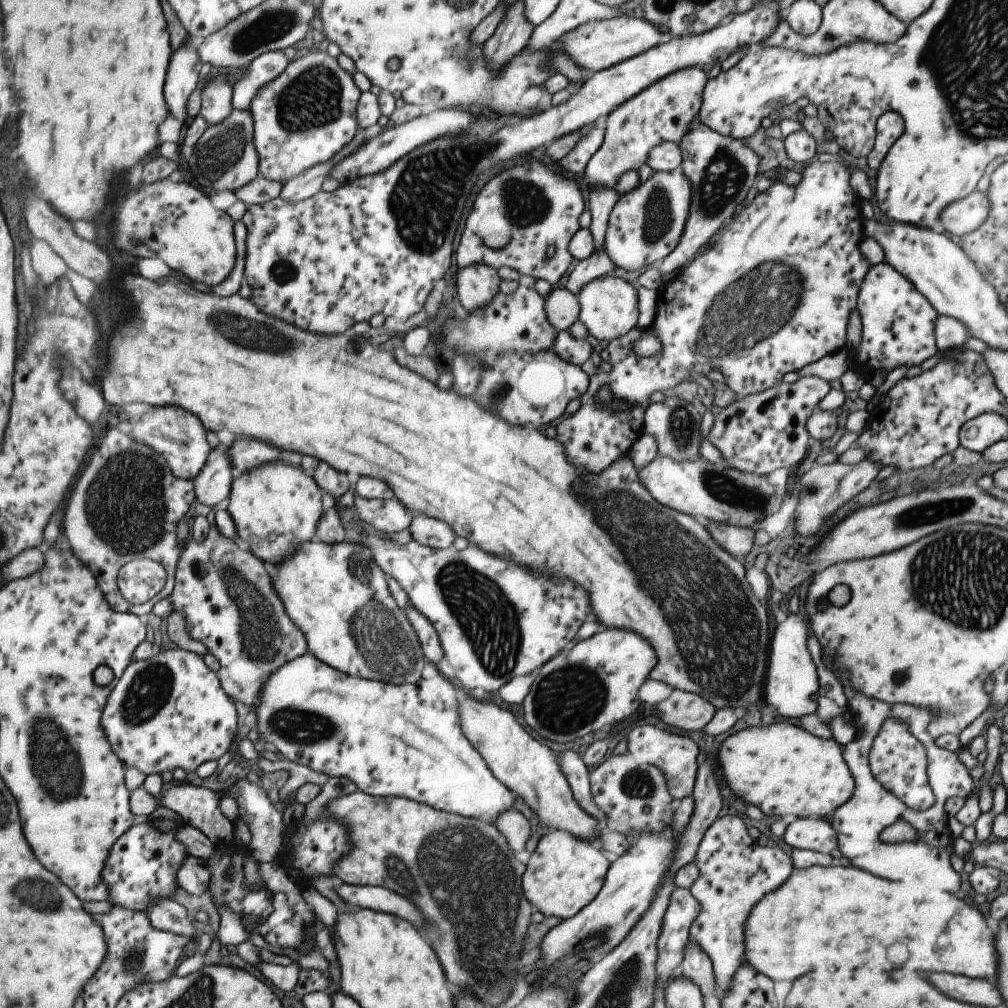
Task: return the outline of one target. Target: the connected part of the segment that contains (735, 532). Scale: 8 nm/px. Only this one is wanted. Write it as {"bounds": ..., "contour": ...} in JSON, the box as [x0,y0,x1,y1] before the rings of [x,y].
{"bounds":[706,522,753,559],"contour":[[[706,522],[706,527],[711,538],[723,548],[730,552],[731,556],[743,559],[745,554],[751,550],[753,545],[753,529],[724,525],[721,523]]]}

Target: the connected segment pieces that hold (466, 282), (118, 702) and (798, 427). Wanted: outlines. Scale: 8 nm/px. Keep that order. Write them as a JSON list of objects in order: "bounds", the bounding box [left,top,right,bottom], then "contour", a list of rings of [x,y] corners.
[{"bounds":[454,263,498,311],"contour":[[[471,263],[458,267],[454,284],[458,302],[467,311],[486,305],[498,291],[497,271],[483,263]]]},{"bounds":[102,647,237,776],"contour":[[[175,647],[156,650],[145,660],[131,661],[111,689],[111,700],[103,708],[102,731],[107,732],[110,749],[124,765],[147,776],[182,768],[185,773],[195,772],[205,760],[221,758],[235,740],[237,712],[219,684],[216,672],[203,663],[197,653]]]},{"bounds":[706,376,830,475],"contour":[[[806,376],[794,383],[777,383],[766,391],[738,397],[725,408],[715,412],[706,439],[710,442],[709,446],[720,452],[727,467],[744,473],[767,475],[777,468],[791,468],[795,464],[799,465],[808,447],[808,432],[804,427],[806,420],[817,409],[821,398],[830,390],[828,381],[819,377]]]}]

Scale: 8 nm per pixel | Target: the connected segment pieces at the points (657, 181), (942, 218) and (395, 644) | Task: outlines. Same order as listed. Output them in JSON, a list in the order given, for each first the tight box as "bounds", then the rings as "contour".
[{"bounds":[602,167,691,272],"contour":[[[680,167],[665,171],[653,171],[643,183],[618,195],[615,204],[609,211],[602,247],[617,268],[625,272],[635,272],[655,262],[663,260],[680,239],[685,226],[691,202],[690,180],[682,173]]]},{"bounds":[938,191,988,236],"contour":[[[979,191],[950,202],[939,212],[938,222],[941,231],[961,236],[977,228],[987,216],[988,200]]]},{"bounds":[270,541,427,683],"contour":[[[307,541],[298,549],[295,549],[290,555],[284,556],[278,563],[273,565],[275,573],[270,576],[275,594],[279,597],[283,605],[287,618],[302,632],[306,640],[307,652],[311,653],[317,660],[325,663],[327,666],[352,677],[366,677],[374,681],[383,681],[384,683],[414,683],[420,679],[420,671],[423,662],[427,661],[420,652],[420,644],[415,636],[409,621],[403,614],[403,611],[396,606],[395,600],[391,598],[384,572],[374,563],[369,547],[363,543],[351,541],[341,541],[333,544],[325,544],[319,541]]]}]

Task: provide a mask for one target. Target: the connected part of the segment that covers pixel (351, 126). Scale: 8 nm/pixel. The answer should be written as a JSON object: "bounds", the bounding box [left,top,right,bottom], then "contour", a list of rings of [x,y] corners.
{"bounds":[248,50,361,182],"contour":[[[307,50],[300,58],[288,62],[287,66],[285,66],[273,80],[267,81],[259,90],[257,90],[248,106],[252,118],[252,143],[258,156],[258,174],[270,181],[285,182],[294,176],[300,175],[302,172],[305,172],[308,168],[319,163],[324,163],[332,156],[335,156],[337,152],[352,141],[352,138],[358,130],[355,109],[360,94],[361,91],[352,81],[352,76],[347,74],[347,72],[338,65],[338,62],[325,51]]]}

